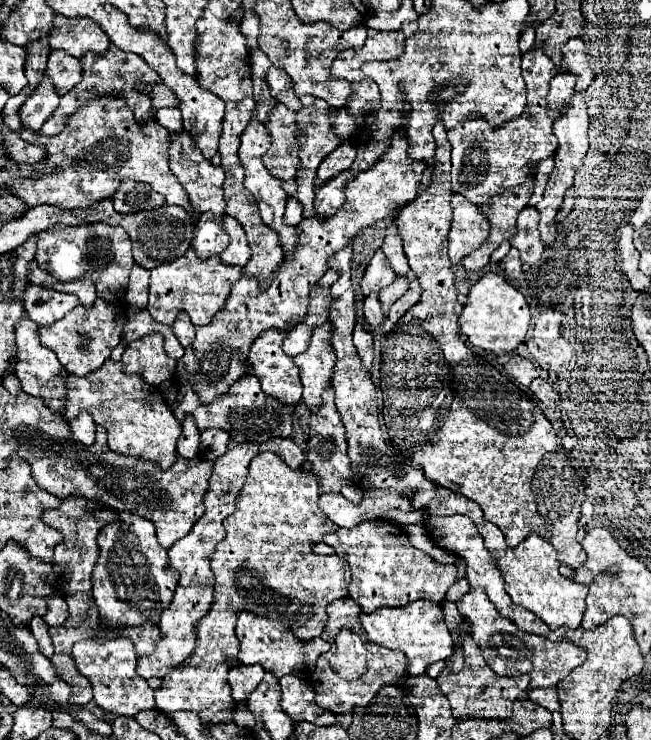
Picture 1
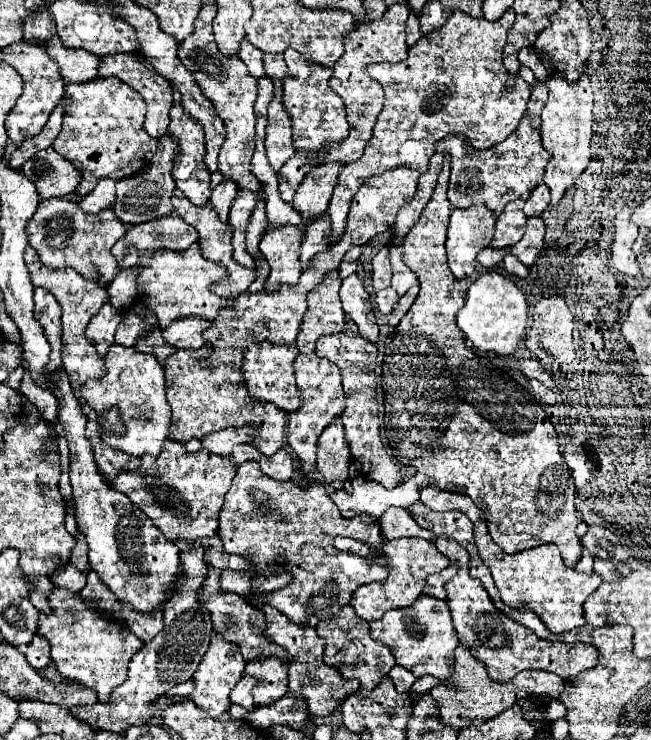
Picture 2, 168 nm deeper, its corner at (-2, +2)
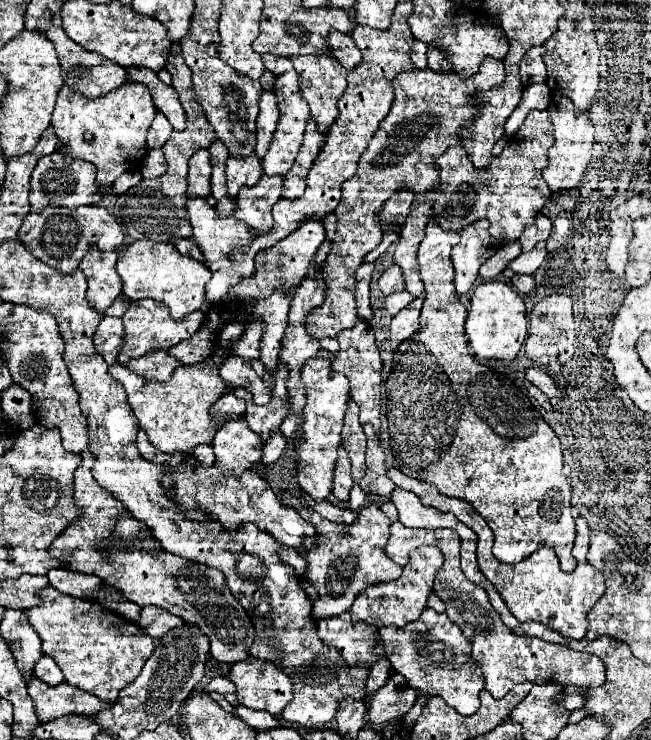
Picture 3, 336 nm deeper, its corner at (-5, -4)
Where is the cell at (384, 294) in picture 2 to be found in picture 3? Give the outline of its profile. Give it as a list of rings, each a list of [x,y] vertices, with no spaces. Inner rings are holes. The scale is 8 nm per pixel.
[[[407,290],[397,292],[397,294],[391,294],[391,296],[385,298],[385,310],[387,310],[391,316],[395,316],[395,314],[397,314],[401,308],[405,308],[411,300],[413,300],[413,296],[411,296]]]

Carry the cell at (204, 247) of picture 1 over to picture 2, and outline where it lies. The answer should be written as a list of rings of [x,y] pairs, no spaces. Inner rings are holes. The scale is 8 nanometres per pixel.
[[[222,178],[222,182],[212,190],[210,204],[214,206],[214,210],[218,212],[218,216],[220,216],[222,222],[228,222],[228,210],[230,210],[232,202],[234,202],[236,190],[238,190],[238,186],[230,178]]]

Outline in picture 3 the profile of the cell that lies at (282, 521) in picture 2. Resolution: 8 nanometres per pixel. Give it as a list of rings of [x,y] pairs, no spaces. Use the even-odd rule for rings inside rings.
[[[283,490],[279,494],[279,500],[285,506],[295,508],[303,516],[303,520],[307,520],[313,528],[317,528],[315,548],[297,548],[299,556],[307,562],[303,578],[305,578],[305,582],[313,584],[319,592],[319,596],[313,600],[313,610],[311,610],[313,620],[343,614],[345,610],[351,608],[355,596],[359,592],[363,592],[365,588],[383,584],[383,582],[391,582],[401,576],[403,568],[385,554],[385,544],[389,540],[391,522],[377,506],[363,506],[353,524],[337,524],[337,522],[331,522],[331,520],[315,514],[311,508],[305,508],[287,490]]]

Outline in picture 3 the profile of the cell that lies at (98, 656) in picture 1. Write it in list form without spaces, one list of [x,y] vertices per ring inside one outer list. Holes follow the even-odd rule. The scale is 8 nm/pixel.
[[[51,586],[41,590],[39,596],[41,596],[43,604],[35,606],[35,608],[29,608],[27,614],[29,614],[31,626],[35,628],[35,632],[39,634],[39,638],[43,642],[43,654],[51,656],[59,664],[67,684],[79,686],[81,690],[87,690],[87,692],[95,694],[97,698],[101,698],[105,702],[111,702],[111,698],[115,698],[117,692],[121,688],[125,688],[141,672],[143,664],[153,654],[153,648],[155,648],[153,640],[135,622],[103,608],[99,602],[73,598],[73,596],[57,592]]]

